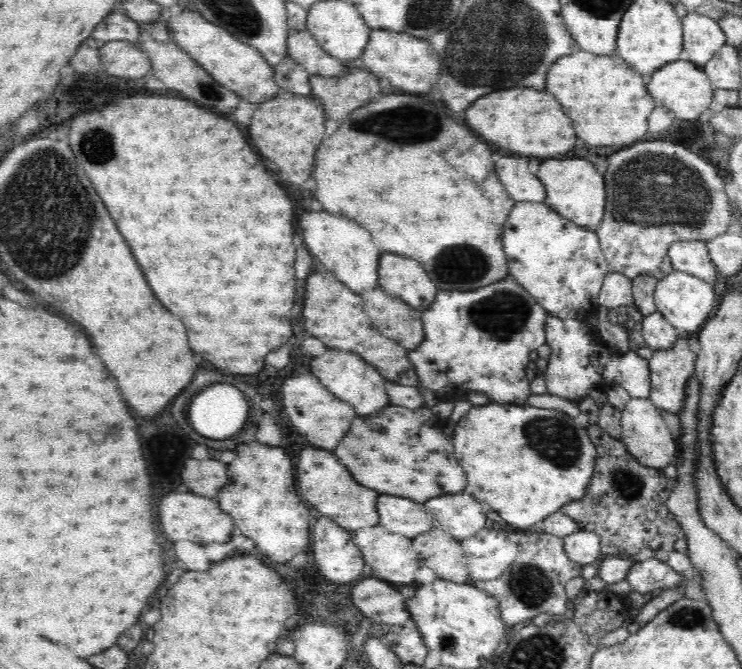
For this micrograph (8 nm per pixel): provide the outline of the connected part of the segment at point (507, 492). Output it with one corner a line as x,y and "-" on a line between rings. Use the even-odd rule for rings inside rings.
489,402
487,405
474,405
468,412
460,418
460,422
454,428
452,436
452,445
454,445
454,455
462,471
466,473
466,486
462,492
470,493
475,500
478,500
486,509
495,511
507,523
512,524
514,528
525,531
530,526
544,520
550,514
559,512
564,504
570,504
571,501
579,500
583,496
584,489
590,481
592,469
594,468
595,447
590,437
587,436
585,423
568,416
565,411
550,410
546,408
536,408
534,406
524,405
503,405
500,403

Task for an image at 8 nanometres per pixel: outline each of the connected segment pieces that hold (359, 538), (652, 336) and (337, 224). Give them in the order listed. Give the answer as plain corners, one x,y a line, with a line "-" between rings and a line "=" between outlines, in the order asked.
380,524
355,530
351,533
351,537
352,542
354,542
363,554
367,569
366,575
386,581
394,586
417,584
415,582
414,571
417,570
418,557
410,538
390,532
=
656,310
648,316
643,316
641,334
645,338
647,347
652,349
667,349
680,336
666,319
665,316
=
306,212
298,216
302,228
302,238
312,256
316,256
324,268
334,272
334,276
343,282
352,292
363,294
378,286
378,265
381,257
372,236
352,220
334,216
330,212

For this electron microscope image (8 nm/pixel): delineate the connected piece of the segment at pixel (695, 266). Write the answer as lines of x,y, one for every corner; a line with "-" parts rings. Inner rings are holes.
700,240
672,242
667,249
667,258
676,270
697,276
699,279
710,282
712,286
717,279
724,277
717,274
715,266
707,256
706,244

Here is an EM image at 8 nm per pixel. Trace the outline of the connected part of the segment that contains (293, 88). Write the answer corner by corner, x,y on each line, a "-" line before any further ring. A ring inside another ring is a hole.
284,57
273,69
274,80
281,90
300,96
312,95
309,72
292,57

